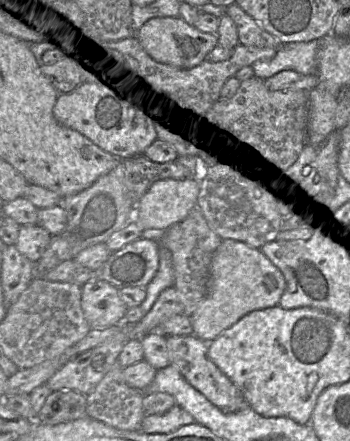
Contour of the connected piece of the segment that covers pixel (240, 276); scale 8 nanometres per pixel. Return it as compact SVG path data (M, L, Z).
M223 239L212 256L206 295L191 316L193 335L211 342L243 316L279 304L287 283L283 273L258 249Z

